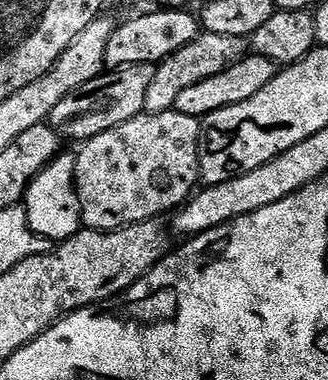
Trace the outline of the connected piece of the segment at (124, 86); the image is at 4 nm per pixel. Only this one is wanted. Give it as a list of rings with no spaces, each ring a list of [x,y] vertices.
[[[124,65],[118,69],[102,71],[95,79],[91,79],[74,93],[69,93],[51,111],[48,124],[62,138],[69,137],[76,143],[84,143],[108,129],[119,127],[145,112],[147,91],[151,88],[151,79],[155,79],[157,65]]]

